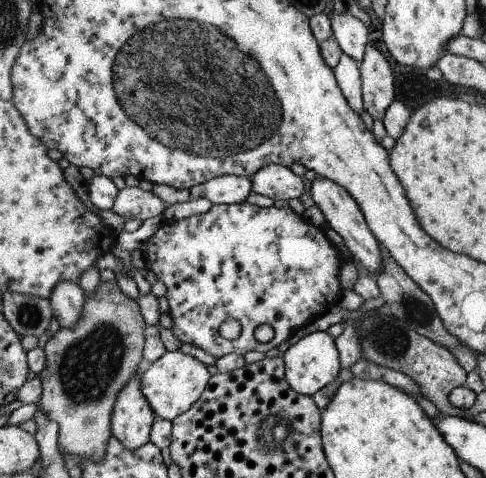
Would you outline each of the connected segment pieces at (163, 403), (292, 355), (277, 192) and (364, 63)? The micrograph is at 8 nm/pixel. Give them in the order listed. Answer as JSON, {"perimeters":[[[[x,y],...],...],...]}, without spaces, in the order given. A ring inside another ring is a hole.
{"perimeters":[[[[180,349],[166,351],[150,364],[148,370],[141,374],[141,392],[144,393],[157,418],[174,420],[198,402],[210,377],[206,363],[202,363],[191,355],[184,354]]],[[[326,331],[308,333],[296,344],[290,345],[283,355],[285,379],[297,393],[312,396],[323,386],[330,384],[341,370],[339,352],[333,338]]],[[[278,163],[263,166],[250,179],[256,194],[268,196],[272,200],[300,199],[304,193],[301,176],[293,173],[290,167]]],[[[372,43],[366,45],[366,50],[361,62],[359,63],[361,74],[361,93],[363,96],[364,111],[373,119],[383,119],[386,109],[394,102],[394,76],[390,69],[388,60],[382,55],[382,52]]]]}

